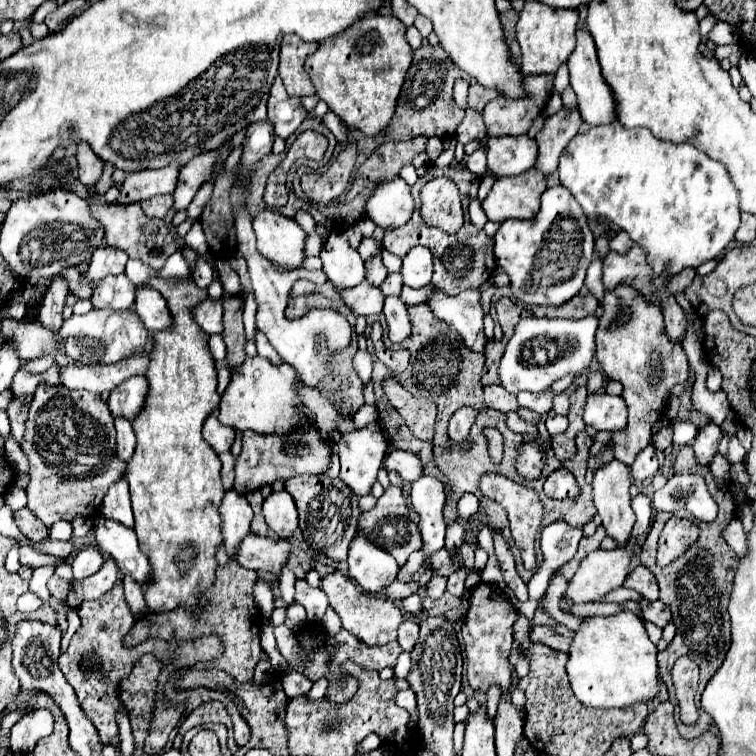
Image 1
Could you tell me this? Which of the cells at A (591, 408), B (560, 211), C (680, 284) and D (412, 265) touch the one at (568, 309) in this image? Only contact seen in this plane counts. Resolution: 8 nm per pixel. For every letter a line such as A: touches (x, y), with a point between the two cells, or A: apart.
A: apart
B: touches (552, 305)
C: apart
D: apart

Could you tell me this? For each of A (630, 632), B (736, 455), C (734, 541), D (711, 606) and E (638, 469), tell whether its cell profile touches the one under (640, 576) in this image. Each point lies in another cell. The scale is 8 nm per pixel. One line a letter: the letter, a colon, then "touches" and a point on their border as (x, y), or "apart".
A: apart
B: apart
C: apart
D: touches (654, 577)
E: apart

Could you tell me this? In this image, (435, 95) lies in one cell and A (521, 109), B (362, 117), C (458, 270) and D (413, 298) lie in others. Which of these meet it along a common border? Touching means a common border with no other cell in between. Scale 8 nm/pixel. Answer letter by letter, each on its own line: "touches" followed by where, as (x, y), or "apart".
A: touches (486, 104)
B: touches (398, 95)
C: apart
D: apart

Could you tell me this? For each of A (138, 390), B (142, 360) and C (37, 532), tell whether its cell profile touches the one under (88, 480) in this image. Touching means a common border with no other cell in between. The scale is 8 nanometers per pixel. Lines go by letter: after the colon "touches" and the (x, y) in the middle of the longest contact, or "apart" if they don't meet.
A: touches (109, 409)
B: touches (79, 389)
C: touches (36, 516)

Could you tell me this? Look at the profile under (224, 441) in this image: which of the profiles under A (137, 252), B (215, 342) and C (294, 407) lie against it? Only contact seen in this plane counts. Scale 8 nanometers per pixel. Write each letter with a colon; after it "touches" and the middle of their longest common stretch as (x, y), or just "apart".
A: apart
B: apart
C: touches (222, 423)

